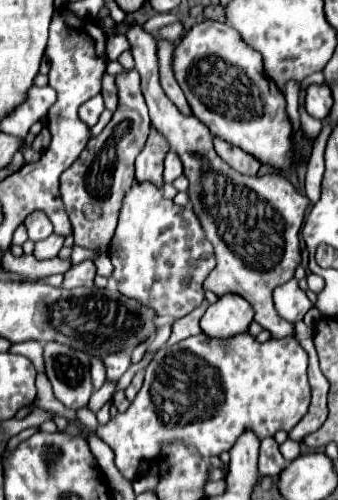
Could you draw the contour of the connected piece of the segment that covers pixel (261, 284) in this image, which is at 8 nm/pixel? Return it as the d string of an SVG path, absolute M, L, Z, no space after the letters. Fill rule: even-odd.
M140 25L132 27L126 31L126 37L132 45L132 55L134 55L134 69L140 73L140 85L142 85L142 93L146 99L146 105L150 109L150 119L152 119L152 127L168 141L170 149L176 151L184 163L184 175L190 181L188 187L188 197L192 203L192 211L196 213L206 239L214 245L214 255L216 255L216 267L210 271L210 275L204 281L204 289L216 293L218 297L224 293L236 293L240 297L244 297L252 309L254 309L254 319L256 323L260 323L264 329L268 329L272 333L272 337L286 337L294 333L294 325L284 321L272 303L272 291L278 287L278 281L290 281L294 277L294 269L300 263L300 227L302 227L302 219L306 215L308 209L308 197L300 195L292 183L280 175L280 173L268 173L262 177L248 177L248 175L240 175L238 171L234 171L216 151L212 145L212 135L210 129L200 123L194 115L186 117L182 115L174 103L170 103L170 99L166 97L164 89L160 87L160 77L158 77L158 45L154 41L154 37L150 33L146 33Z

